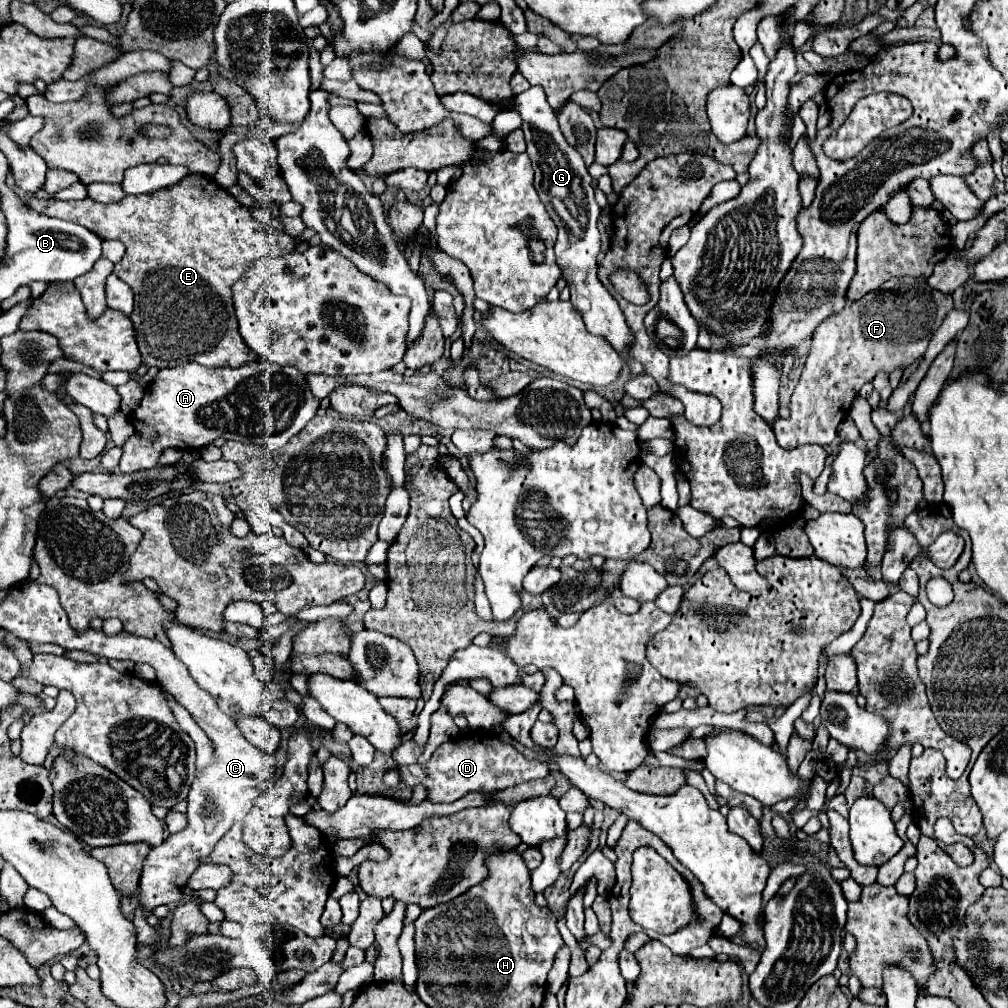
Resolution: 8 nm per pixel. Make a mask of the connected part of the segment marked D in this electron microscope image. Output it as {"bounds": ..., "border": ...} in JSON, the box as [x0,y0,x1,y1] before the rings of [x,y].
{"bounds":[400,740,548,802],"border":[[[454,740],[452,744],[454,744],[452,750],[450,746],[440,746],[426,766],[412,764],[412,766],[400,768],[402,780],[410,788],[416,784],[426,784],[428,800],[432,802],[454,802],[468,792],[500,792],[520,782],[546,778],[548,774],[542,762],[524,758],[520,750],[516,750],[512,744],[506,744],[506,742],[502,742],[502,752],[484,744],[482,740],[478,742],[476,748],[472,748],[472,742],[466,742],[466,740]]]}

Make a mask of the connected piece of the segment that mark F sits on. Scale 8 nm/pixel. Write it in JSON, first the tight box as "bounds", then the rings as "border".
{"bounds":[772,276,954,448],"border":[[[910,276],[890,278],[882,288],[868,292],[864,298],[856,302],[848,302],[846,308],[828,316],[828,320],[820,322],[816,332],[812,334],[810,352],[800,374],[800,380],[790,398],[790,416],[778,418],[772,422],[772,430],[782,448],[796,448],[804,444],[820,444],[828,446],[836,438],[838,424],[848,416],[852,400],[858,396],[862,384],[872,382],[878,372],[892,372],[896,368],[908,368],[912,362],[924,356],[932,334],[942,324],[944,316],[954,308],[952,294],[942,294],[936,288],[928,286]]]}

